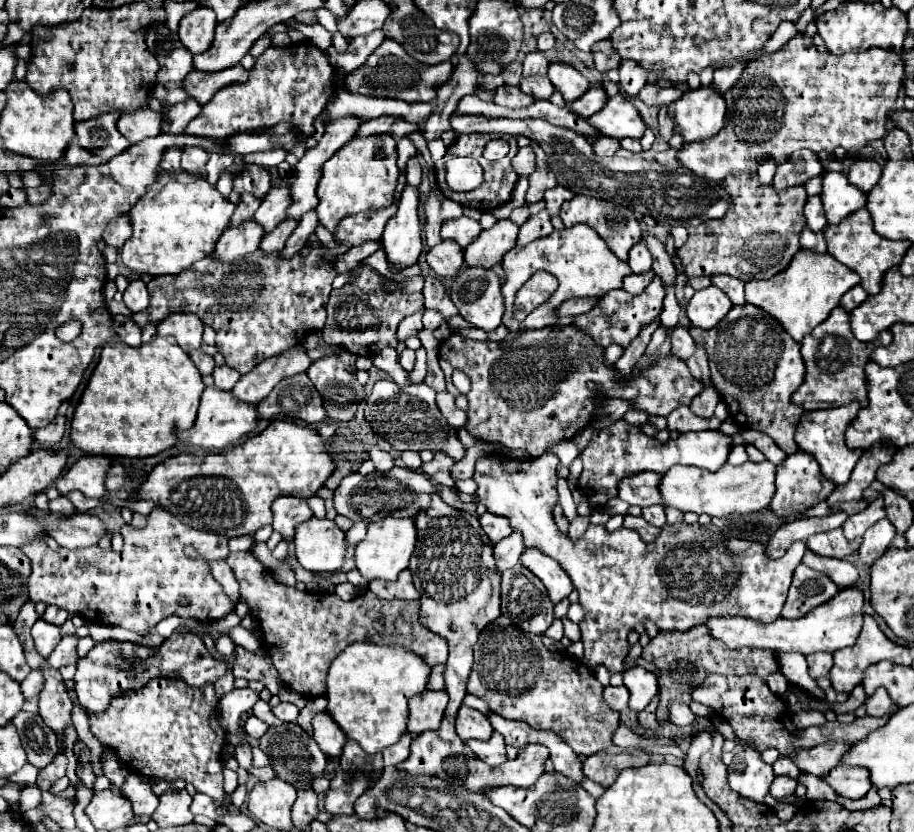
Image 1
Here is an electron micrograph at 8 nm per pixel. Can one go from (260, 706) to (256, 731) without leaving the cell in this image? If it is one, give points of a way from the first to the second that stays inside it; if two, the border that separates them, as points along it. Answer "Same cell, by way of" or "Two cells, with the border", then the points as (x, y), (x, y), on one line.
Two cells, with the border (252, 712), (257, 717), (259, 717), (259, 719), (265, 720), (265, 723), (268, 723), (268, 726)

